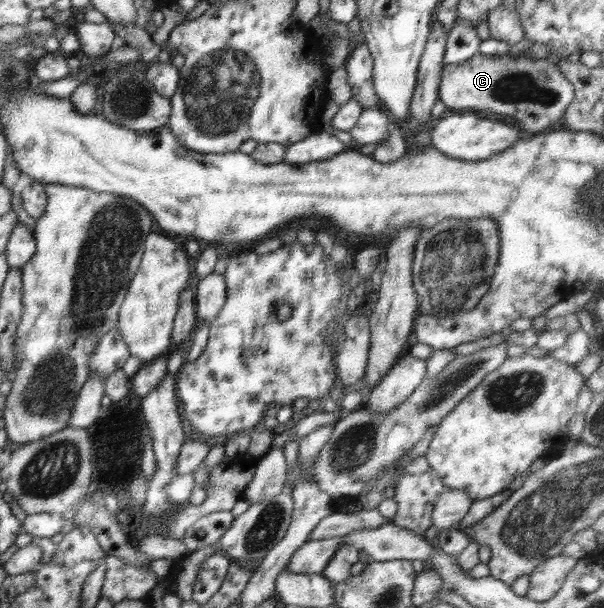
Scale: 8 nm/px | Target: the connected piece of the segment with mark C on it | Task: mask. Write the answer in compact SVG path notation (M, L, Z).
M480 53L474 55L470 59L466 61L457 63L457 64L446 64L444 63L442 67L442 79L440 79L440 88L438 88L438 97L446 107L450 107L450 109L476 109L478 111L494 111L494 113L498 113L498 115L510 115L510 117L514 117L516 121L519 121L518 125L520 125L521 129L525 129L526 134L531 133L534 134L534 131L542 131L542 129L546 129L546 127L550 127L552 123L561 123L562 117L567 110L567 107L572 103L572 100L575 96L574 87L572 83L568 82L568 79L562 75L558 68L556 67L553 58L542 58L541 60L537 60L529 57L529 55L520 55L518 58L512 58L510 55L496 55L496 56L488 56L482 55Z

